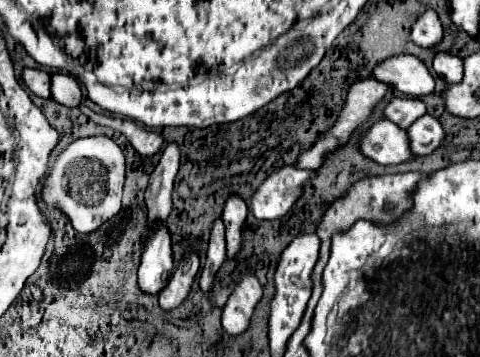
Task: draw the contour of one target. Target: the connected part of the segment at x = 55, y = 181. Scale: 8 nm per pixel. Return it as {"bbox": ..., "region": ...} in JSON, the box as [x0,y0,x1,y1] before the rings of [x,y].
{"bbox":[43,137,125,233],"region":[[[85,137],[73,141],[57,159],[53,171],[45,179],[43,199],[47,205],[57,205],[81,233],[99,229],[121,209],[125,183],[125,155],[109,137]]]}

